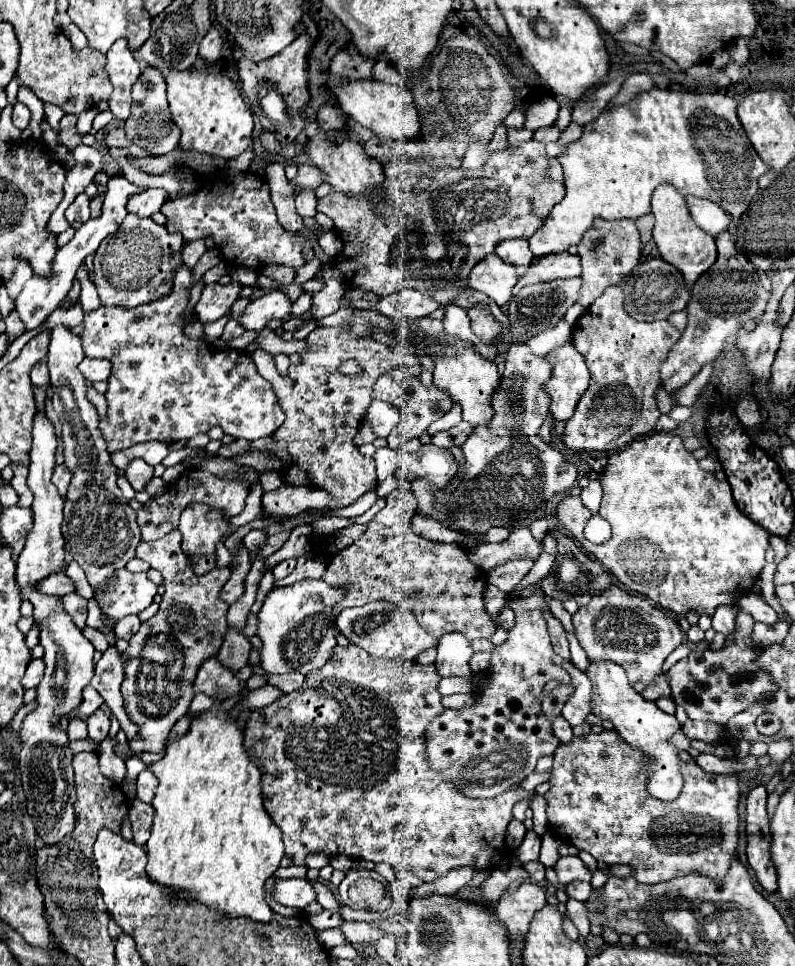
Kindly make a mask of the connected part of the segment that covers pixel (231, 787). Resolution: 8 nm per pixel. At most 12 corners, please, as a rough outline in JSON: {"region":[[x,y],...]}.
{"region":[[214,710],[150,764],[146,874],[270,922],[284,856],[260,770]]}

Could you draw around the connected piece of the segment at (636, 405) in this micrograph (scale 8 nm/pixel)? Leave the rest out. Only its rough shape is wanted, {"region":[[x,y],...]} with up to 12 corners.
{"region":[[610,286],[574,322],[590,386],[572,450],[654,432],[660,362],[680,332],[624,314]]}

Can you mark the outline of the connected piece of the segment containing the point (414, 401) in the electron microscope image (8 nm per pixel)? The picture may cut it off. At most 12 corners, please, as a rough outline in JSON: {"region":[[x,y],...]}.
{"region":[[408,368],[382,374],[374,398],[398,406],[390,448],[418,438],[452,408]]}

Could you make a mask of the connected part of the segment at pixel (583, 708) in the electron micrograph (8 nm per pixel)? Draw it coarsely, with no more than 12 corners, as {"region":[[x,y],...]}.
{"region":[[554,656],[572,676],[576,692],[564,704],[562,716],[578,726],[590,714],[592,684],[584,672]]}

